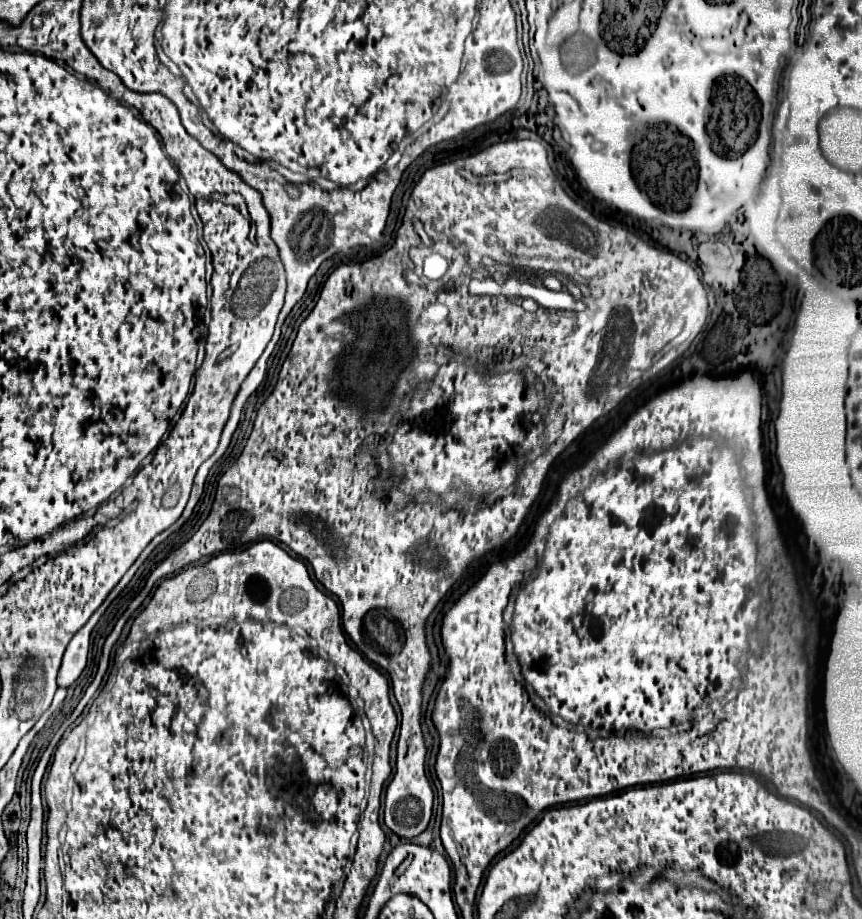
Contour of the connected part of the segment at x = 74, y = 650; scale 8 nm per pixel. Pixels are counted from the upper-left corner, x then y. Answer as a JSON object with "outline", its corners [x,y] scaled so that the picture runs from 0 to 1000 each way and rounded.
{"outline":[[[107,671],[104,678],[100,678],[100,682],[95,682],[95,687],[86,691],[86,695],[81,697],[81,704],[77,704],[72,726],[67,732],[70,748],[81,748],[81,743],[86,743],[86,739],[90,739],[90,734],[97,730],[100,717],[102,717],[102,706],[104,706],[104,689],[111,678],[114,678],[114,671]]]}

